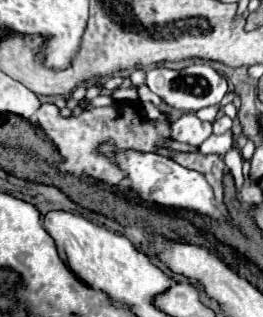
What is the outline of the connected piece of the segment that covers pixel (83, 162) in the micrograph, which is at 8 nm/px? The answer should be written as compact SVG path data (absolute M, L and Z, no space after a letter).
M116 102L114 106L104 106L104 108L94 108L90 112L82 112L78 116L62 118L60 110L56 104L42 104L36 112L38 124L44 128L48 138L56 144L62 162L58 164L66 172L78 176L78 178L94 178L98 182L118 186L126 174L118 168L116 160L112 156L106 156L100 152L100 146L112 140L116 150L136 150L136 152L158 152L158 148L170 148L170 124L166 122L152 122L140 116L138 104L136 102Z

